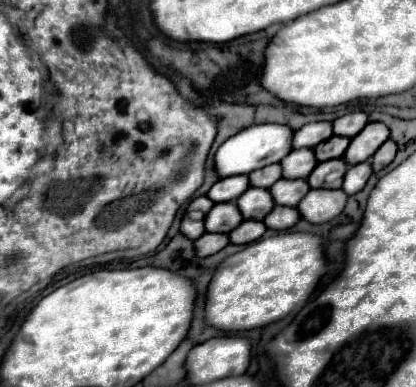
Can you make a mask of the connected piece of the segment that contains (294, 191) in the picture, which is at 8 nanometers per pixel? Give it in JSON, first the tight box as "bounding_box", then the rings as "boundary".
{"bounding_box":[269,179,309,207],"boundary":[[[279,179],[269,191],[275,199],[277,205],[287,205],[287,207],[297,207],[297,203],[309,193],[309,183],[305,179],[301,181],[289,181],[289,179]]]}

